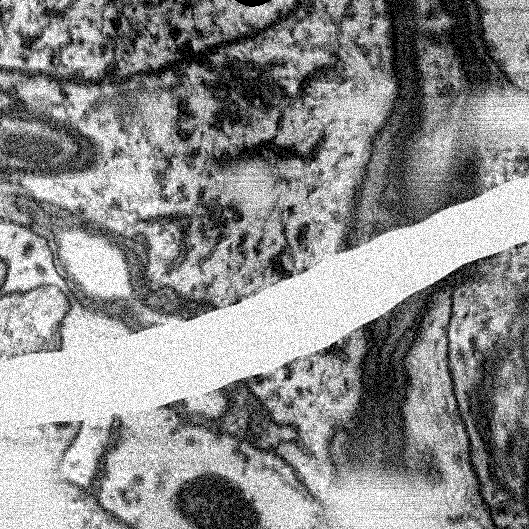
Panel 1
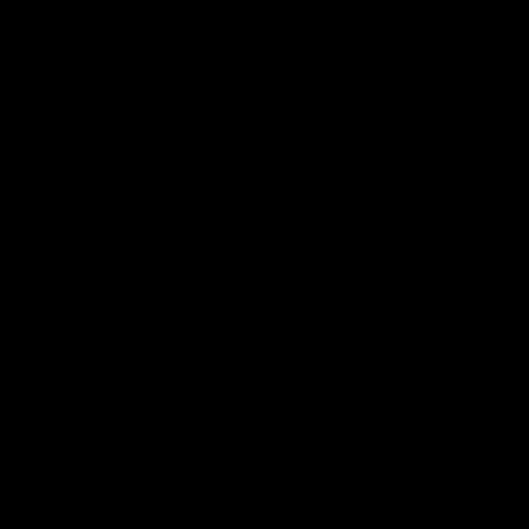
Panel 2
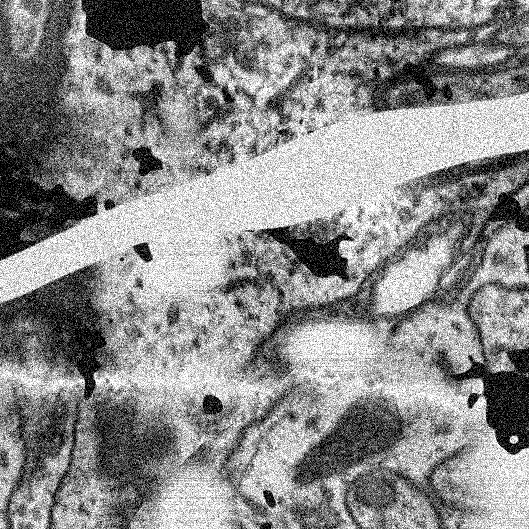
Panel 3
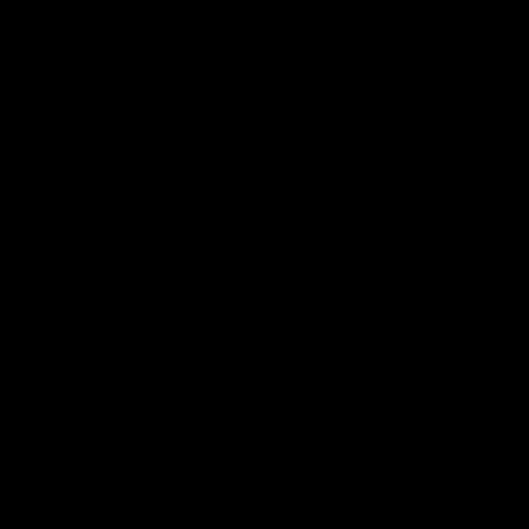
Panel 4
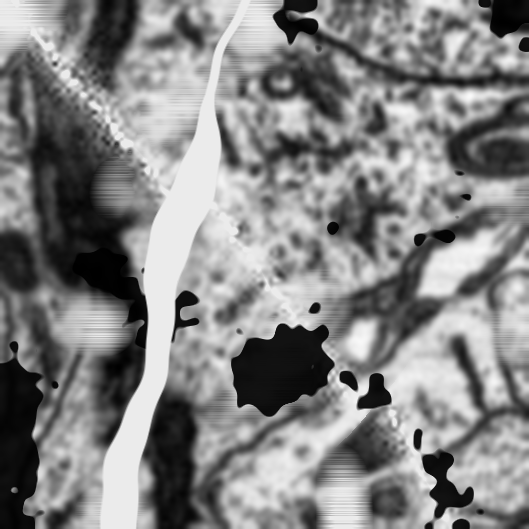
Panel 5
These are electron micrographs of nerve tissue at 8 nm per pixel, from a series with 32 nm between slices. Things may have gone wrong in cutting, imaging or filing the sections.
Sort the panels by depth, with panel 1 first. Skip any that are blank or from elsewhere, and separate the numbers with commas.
1, 5, 3

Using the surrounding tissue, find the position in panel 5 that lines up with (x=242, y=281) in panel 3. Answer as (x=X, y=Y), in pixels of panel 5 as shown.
(x=290, y=270)

